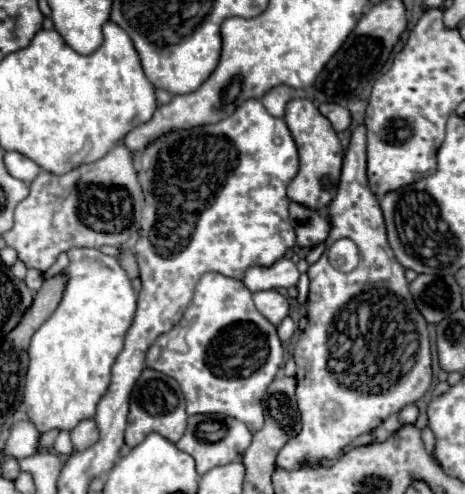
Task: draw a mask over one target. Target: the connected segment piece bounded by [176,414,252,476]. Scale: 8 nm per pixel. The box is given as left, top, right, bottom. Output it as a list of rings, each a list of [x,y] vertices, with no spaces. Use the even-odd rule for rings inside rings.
[[[198,414],[198,416],[188,418],[188,428],[186,428],[184,436],[176,442],[176,446],[182,452],[188,452],[196,460],[196,472],[202,476],[204,472],[208,472],[216,466],[226,466],[226,464],[240,460],[244,450],[248,448],[250,440],[252,440],[252,434],[244,422],[238,422],[228,416],[220,416],[220,414],[214,414],[214,418]],[[208,420],[218,420],[226,426],[226,436],[222,440],[206,444],[198,438],[196,426],[200,422],[208,422]]]

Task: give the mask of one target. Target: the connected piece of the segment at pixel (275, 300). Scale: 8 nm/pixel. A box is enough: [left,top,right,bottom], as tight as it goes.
[252,290,288,326]

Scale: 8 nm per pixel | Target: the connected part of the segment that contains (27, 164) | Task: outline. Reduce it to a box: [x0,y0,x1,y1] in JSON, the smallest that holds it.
[4,152,40,182]

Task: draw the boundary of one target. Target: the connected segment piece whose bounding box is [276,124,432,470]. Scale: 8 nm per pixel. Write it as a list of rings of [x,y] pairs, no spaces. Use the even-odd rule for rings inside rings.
[[[358,124],[352,132],[350,144],[342,162],[342,176],[338,194],[330,204],[330,234],[326,246],[340,238],[350,238],[360,250],[360,264],[356,270],[342,274],[332,270],[326,252],[308,268],[308,324],[300,334],[294,360],[296,360],[296,400],[302,414],[302,430],[288,440],[280,450],[276,464],[284,470],[298,468],[302,462],[320,462],[322,458],[336,458],[356,436],[376,428],[396,410],[420,400],[432,384],[432,358],[428,324],[412,300],[412,292],[404,278],[404,268],[396,262],[392,248],[386,240],[386,228],[380,204],[372,194],[366,178],[366,126]]]

